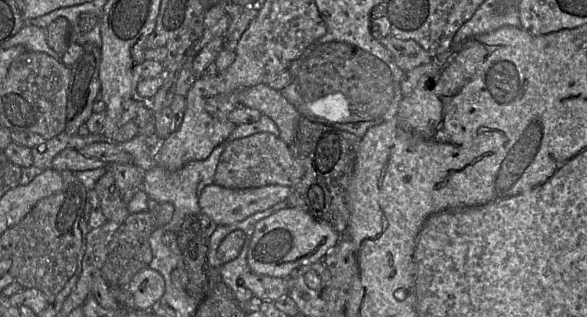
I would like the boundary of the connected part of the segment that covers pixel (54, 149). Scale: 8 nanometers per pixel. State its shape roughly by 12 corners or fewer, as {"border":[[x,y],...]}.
{"border":[[62,132],[31,148],[33,165],[51,168],[53,158],[67,148],[107,140],[103,134],[86,136]]}

